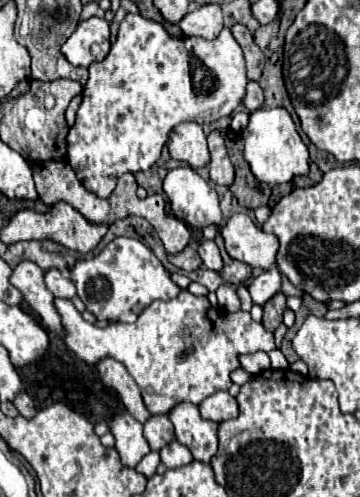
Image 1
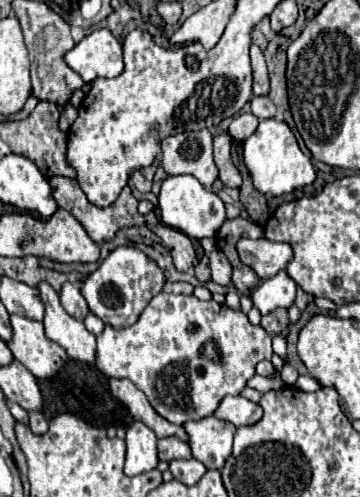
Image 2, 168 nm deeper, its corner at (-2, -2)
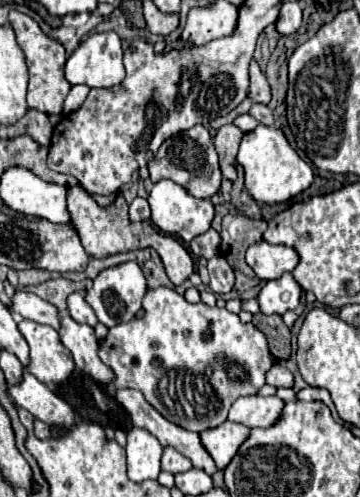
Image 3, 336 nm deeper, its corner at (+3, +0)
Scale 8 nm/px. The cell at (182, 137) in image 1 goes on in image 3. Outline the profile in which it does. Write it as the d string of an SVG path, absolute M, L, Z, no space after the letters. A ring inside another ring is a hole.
M193 126L191 130L181 132L169 140L165 140L147 168L149 168L151 182L159 182L163 178L169 178L175 184L183 186L191 196L201 198L201 200L215 196L221 188L221 170L219 170L217 152L215 152L211 134L203 126Z

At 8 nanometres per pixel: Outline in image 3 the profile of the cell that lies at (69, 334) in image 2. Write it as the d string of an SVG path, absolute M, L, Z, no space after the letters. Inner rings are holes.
M63 314L59 336L61 336L63 346L73 354L73 360L81 372L89 374L91 378L95 378L103 386L113 384L115 374L109 366L105 366L101 362L99 342L97 342L91 326L79 324L69 314Z

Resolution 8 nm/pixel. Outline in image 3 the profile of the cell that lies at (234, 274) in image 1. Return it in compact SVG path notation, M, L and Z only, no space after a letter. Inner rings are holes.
M241 214L223 218L221 254L235 272L235 278L237 278L235 290L239 292L249 290L261 282L257 274L247 266L245 252L247 252L247 246L263 240L265 228L267 228L265 220L251 220Z

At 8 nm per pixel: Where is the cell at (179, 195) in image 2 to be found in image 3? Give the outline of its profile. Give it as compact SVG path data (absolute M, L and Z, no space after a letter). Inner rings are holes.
M161 180L149 192L149 206L151 206L151 222L167 236L175 236L183 242L191 242L195 236L205 234L211 228L211 220L215 208L211 200L199 200L187 194L179 184L171 180Z

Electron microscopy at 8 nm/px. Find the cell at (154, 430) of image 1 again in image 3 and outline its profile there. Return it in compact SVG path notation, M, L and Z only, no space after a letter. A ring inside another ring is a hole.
M165 448L163 458L161 458L161 468L169 474L181 474L191 470L191 460L185 458L183 454L179 454L175 448Z

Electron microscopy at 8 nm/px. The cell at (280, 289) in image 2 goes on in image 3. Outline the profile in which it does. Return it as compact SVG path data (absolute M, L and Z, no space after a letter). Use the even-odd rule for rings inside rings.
M283 274L277 280L265 282L257 300L263 314L285 314L287 310L295 310L299 306L303 288L295 282L293 274Z

